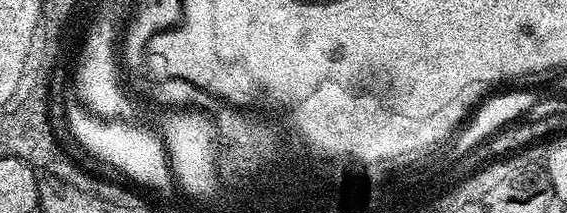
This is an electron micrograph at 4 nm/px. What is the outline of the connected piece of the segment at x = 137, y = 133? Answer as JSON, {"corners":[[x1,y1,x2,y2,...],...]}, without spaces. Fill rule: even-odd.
{"corners":[[69,91,61,95,65,103,65,123,76,143,97,160,119,169,123,174,139,183,150,192,160,193,177,185,175,175,167,161,165,145,153,141,154,130,131,125,129,121,105,120,92,113,88,106,80,103,77,96]]}

